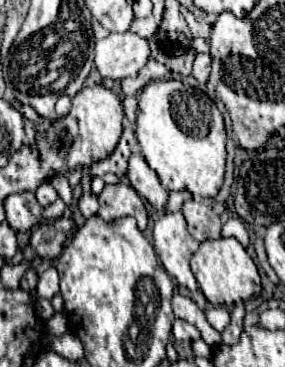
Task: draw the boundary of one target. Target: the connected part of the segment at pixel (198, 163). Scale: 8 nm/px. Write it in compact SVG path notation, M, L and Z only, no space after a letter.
M177 80L151 82L139 100L135 134L165 190L189 190L201 198L217 196L226 170L227 135L223 115L207 94Z

